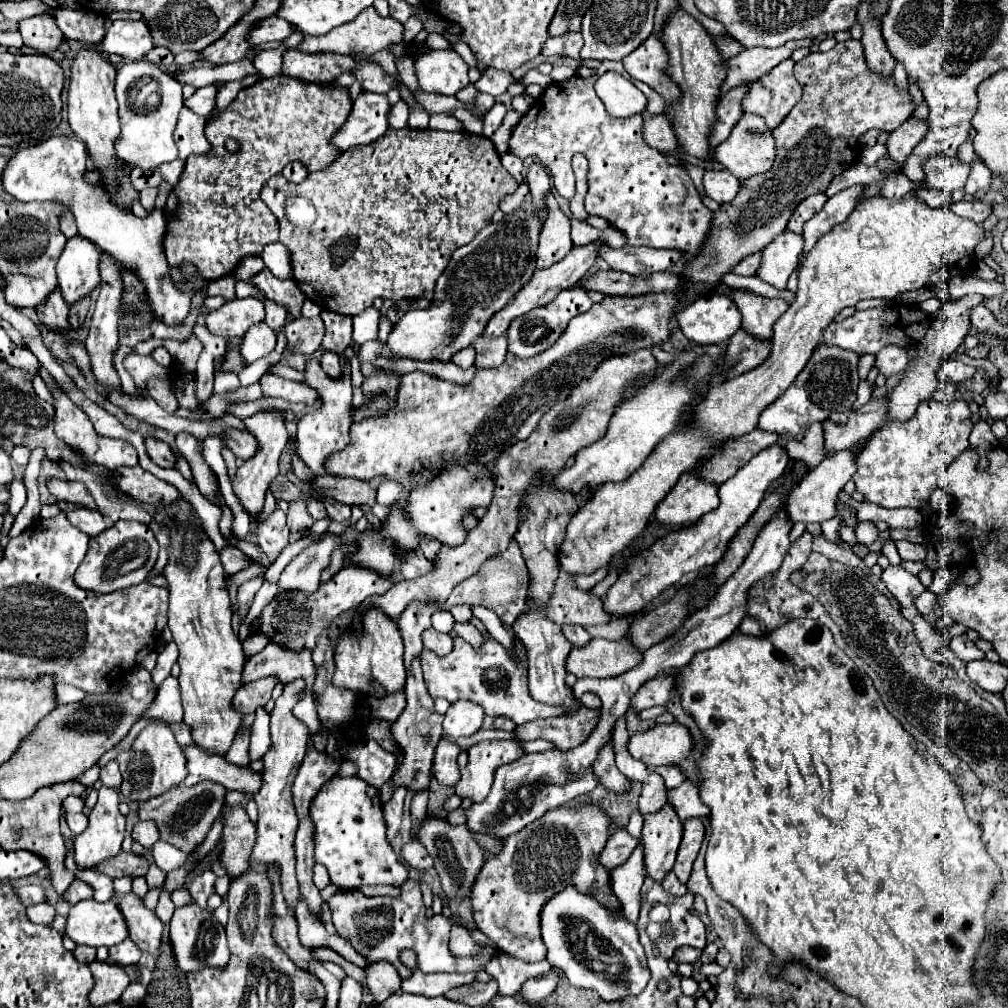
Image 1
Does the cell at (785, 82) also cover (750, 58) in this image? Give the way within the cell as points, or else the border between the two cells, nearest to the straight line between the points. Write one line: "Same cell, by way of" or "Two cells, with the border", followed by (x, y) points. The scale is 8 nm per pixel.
Two cells, with the border (749, 84), (753, 84), (756, 80), (770, 73), (776, 66), (779, 66), (781, 61), (791, 58)

